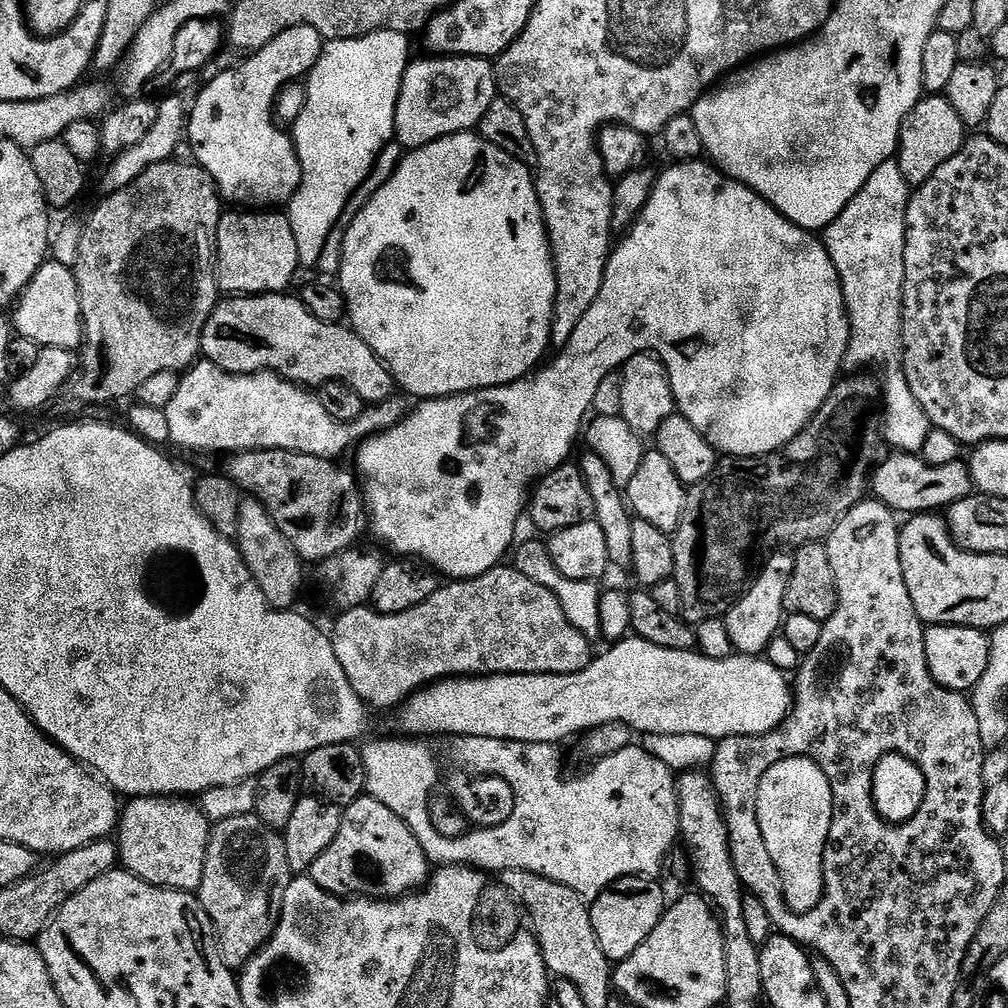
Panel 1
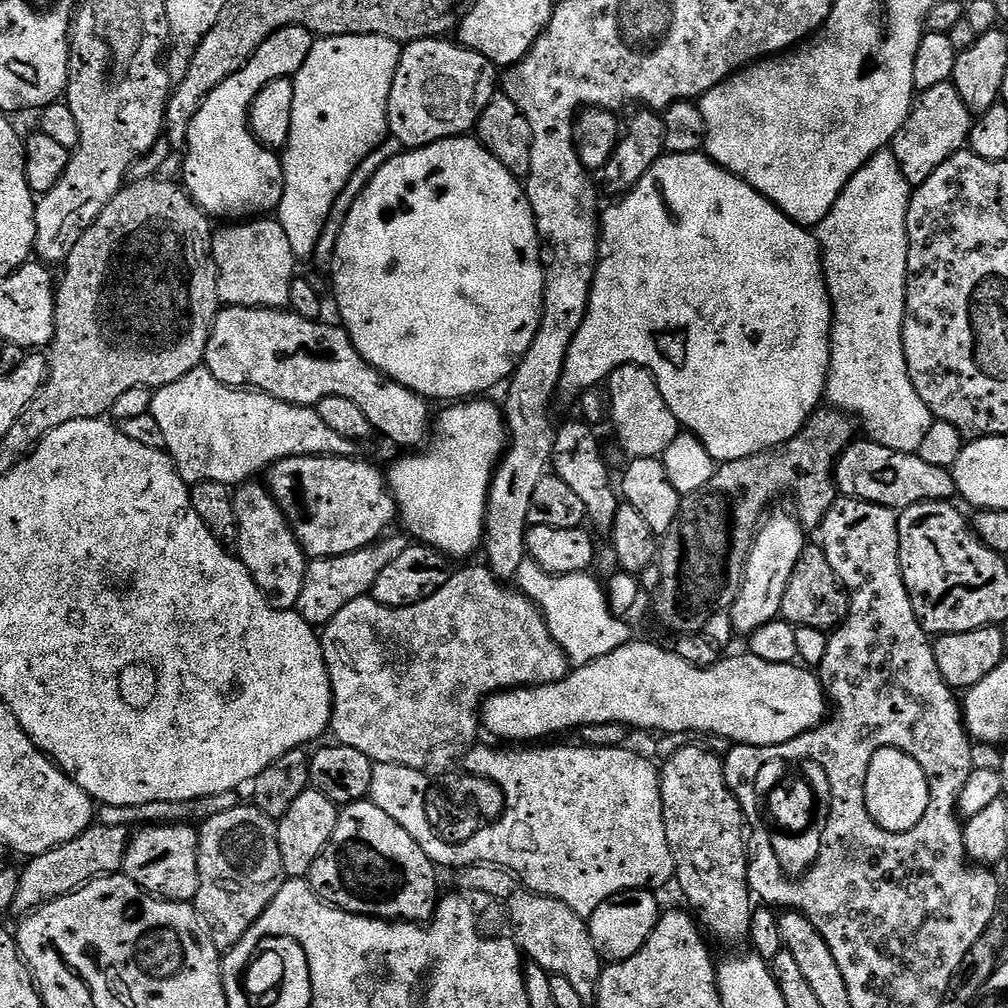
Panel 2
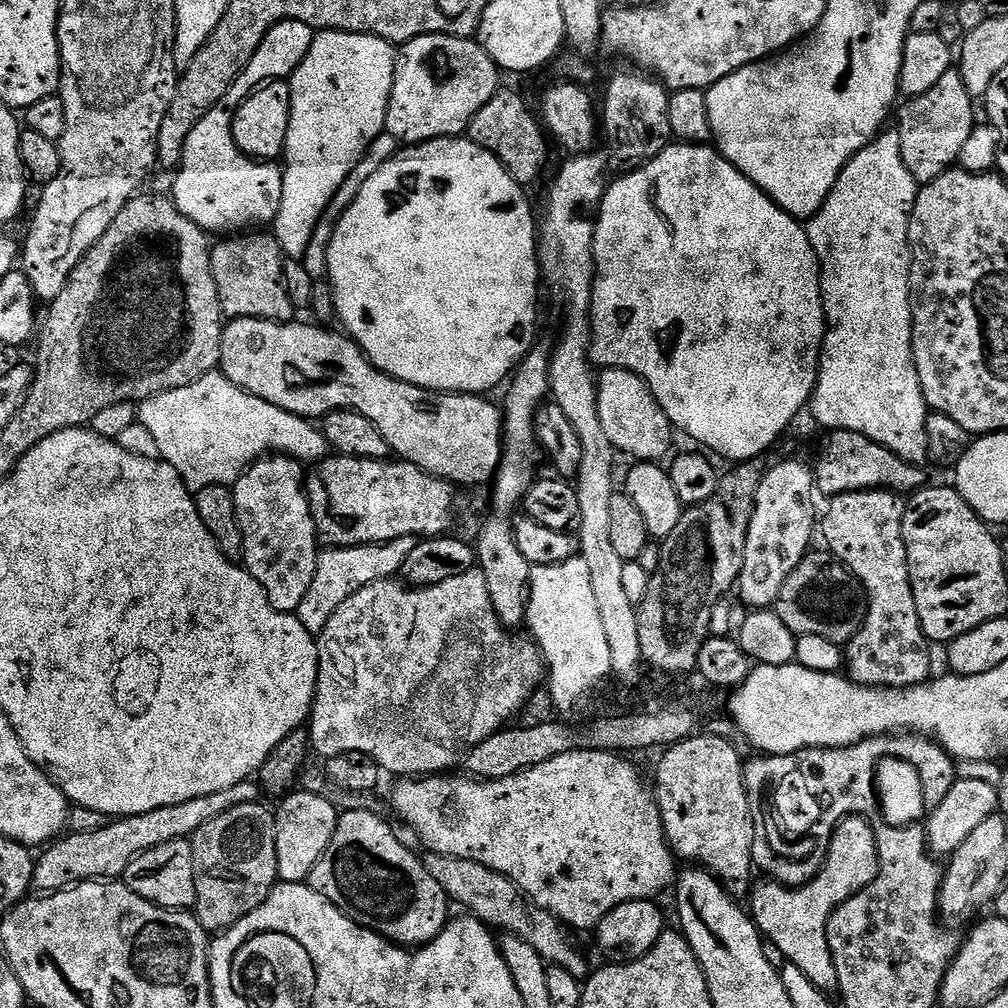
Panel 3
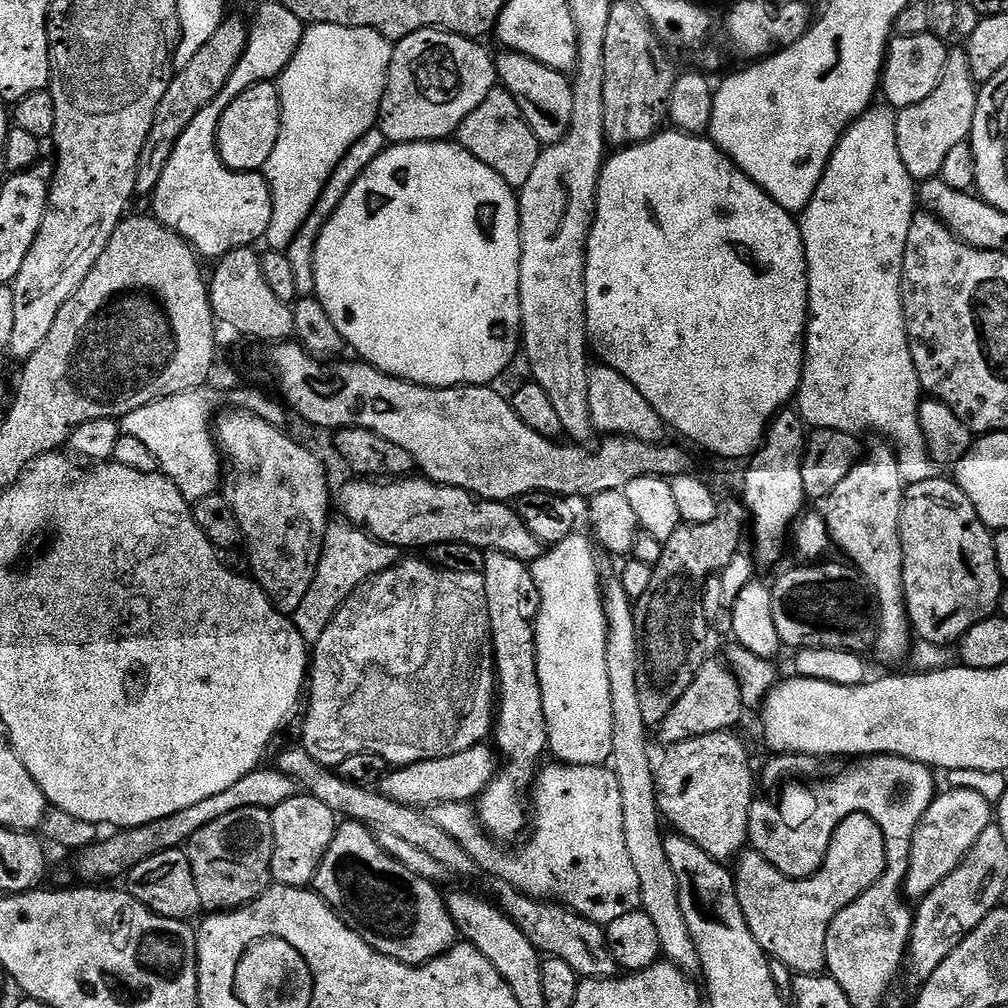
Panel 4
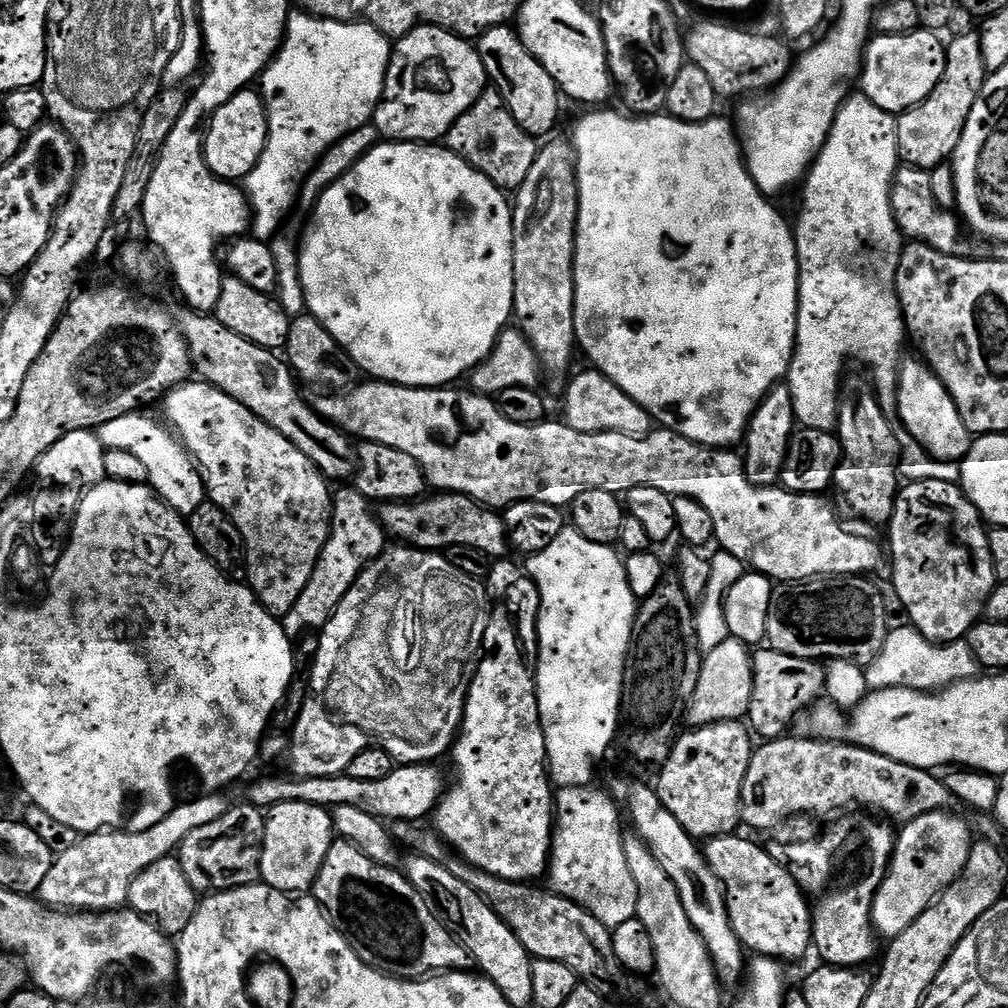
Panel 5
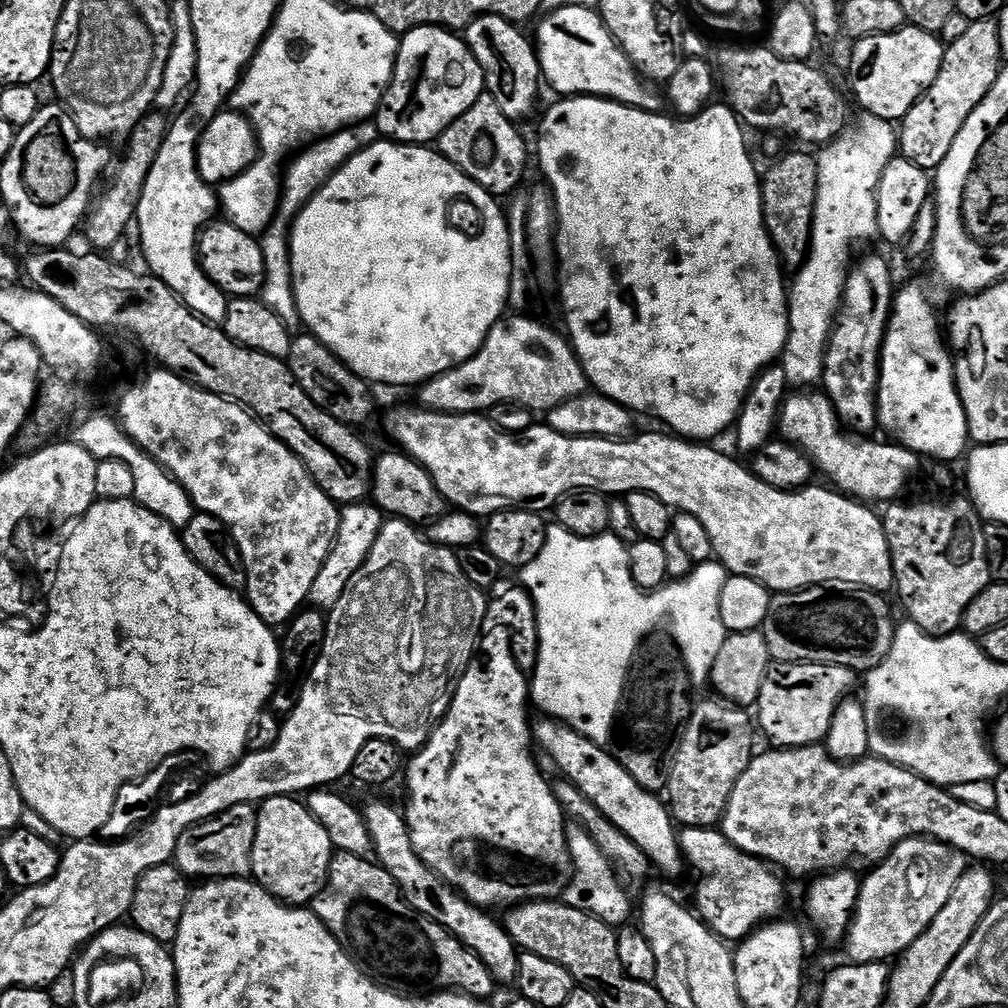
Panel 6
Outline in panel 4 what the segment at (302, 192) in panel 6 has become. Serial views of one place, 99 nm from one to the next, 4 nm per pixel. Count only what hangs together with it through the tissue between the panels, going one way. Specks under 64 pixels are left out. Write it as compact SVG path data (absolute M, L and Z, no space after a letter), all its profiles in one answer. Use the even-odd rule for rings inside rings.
M379 127L371 128L344 155L342 162L338 162L338 166L334 170L332 177L326 182L318 202L314 202L314 210L310 214L310 218L306 218L306 222L302 222L302 230L298 230L294 242L288 247L286 253L288 265L292 267L292 280L295 282L297 293L300 296L311 296L316 290L314 286L314 250L316 249L318 238L322 234L322 226L326 226L326 222L332 217L334 210L338 210L342 198L346 198L350 186L354 186L354 182L358 182L358 178L364 173L366 166L370 166L370 162L374 162L374 158L378 158L378 154L382 154L384 149L389 147L389 144L390 141L380 133Z

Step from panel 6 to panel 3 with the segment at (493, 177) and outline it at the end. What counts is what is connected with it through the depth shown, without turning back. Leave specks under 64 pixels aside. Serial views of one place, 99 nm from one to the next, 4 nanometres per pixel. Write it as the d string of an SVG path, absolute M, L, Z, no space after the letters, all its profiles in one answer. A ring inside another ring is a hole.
M504 86L490 98L490 102L486 102L486 106L482 106L482 110L478 110L478 114L474 114L470 125L470 139L490 150L490 154L494 154L494 158L498 158L522 186L534 183L548 160L549 141L537 113L533 109L532 112L514 89Z

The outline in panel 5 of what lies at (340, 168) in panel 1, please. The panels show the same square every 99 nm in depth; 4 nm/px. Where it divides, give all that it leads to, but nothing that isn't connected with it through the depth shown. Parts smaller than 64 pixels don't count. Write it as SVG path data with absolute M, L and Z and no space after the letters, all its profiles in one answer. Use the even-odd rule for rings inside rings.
M303 10L289 15L284 43L258 81L258 91L268 115L268 144L262 162L254 166L242 180L242 188L252 210L250 232L255 239L271 241L276 225L287 220L295 208L300 186L320 157L342 138L375 117L376 107L384 93L392 49L389 37L384 36L373 24L322 20L318 16L309 16Z

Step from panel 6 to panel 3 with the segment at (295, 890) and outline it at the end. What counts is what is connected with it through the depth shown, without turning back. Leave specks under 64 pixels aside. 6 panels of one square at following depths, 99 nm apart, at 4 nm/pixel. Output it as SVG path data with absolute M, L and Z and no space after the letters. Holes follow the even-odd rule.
M293 790L279 801L275 809L276 845L278 846L278 874L285 884L302 884L318 866L318 858L326 854L330 838L334 838L338 808L327 795Z

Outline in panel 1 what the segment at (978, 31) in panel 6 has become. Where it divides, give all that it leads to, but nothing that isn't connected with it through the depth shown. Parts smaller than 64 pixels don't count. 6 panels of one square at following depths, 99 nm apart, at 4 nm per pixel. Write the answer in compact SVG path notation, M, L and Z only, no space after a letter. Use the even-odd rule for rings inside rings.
M928 94L900 127L900 147L897 148L894 159L908 185L919 186L932 177L934 170L938 170L942 162L954 158L954 154L958 154L958 150L962 150L965 143L964 123L962 118L958 118L958 110L954 110L947 95Z

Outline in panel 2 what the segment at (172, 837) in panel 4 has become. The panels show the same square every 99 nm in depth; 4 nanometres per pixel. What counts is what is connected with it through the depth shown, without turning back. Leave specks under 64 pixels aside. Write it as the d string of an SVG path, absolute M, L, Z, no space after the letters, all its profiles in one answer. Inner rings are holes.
M96 822L78 838L74 838L46 854L31 857L25 863L28 865L20 872L20 885L18 894L12 903L12 912L31 914L43 904L48 904L71 892L77 892L91 880L99 880L101 876L117 875L123 869L129 839L128 828L106 826Z

